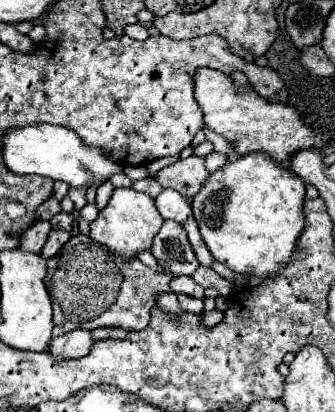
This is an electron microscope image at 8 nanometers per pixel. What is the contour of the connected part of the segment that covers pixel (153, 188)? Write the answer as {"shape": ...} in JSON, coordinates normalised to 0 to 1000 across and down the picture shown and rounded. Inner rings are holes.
{"shape":[[[430,432],[430,437],[412,437],[412,442],[400,442],[400,451],[394,451],[400,461],[412,461],[412,466],[436,466],[442,476],[454,476],[454,481],[466,481],[490,456],[460,437],[460,432]]]}

